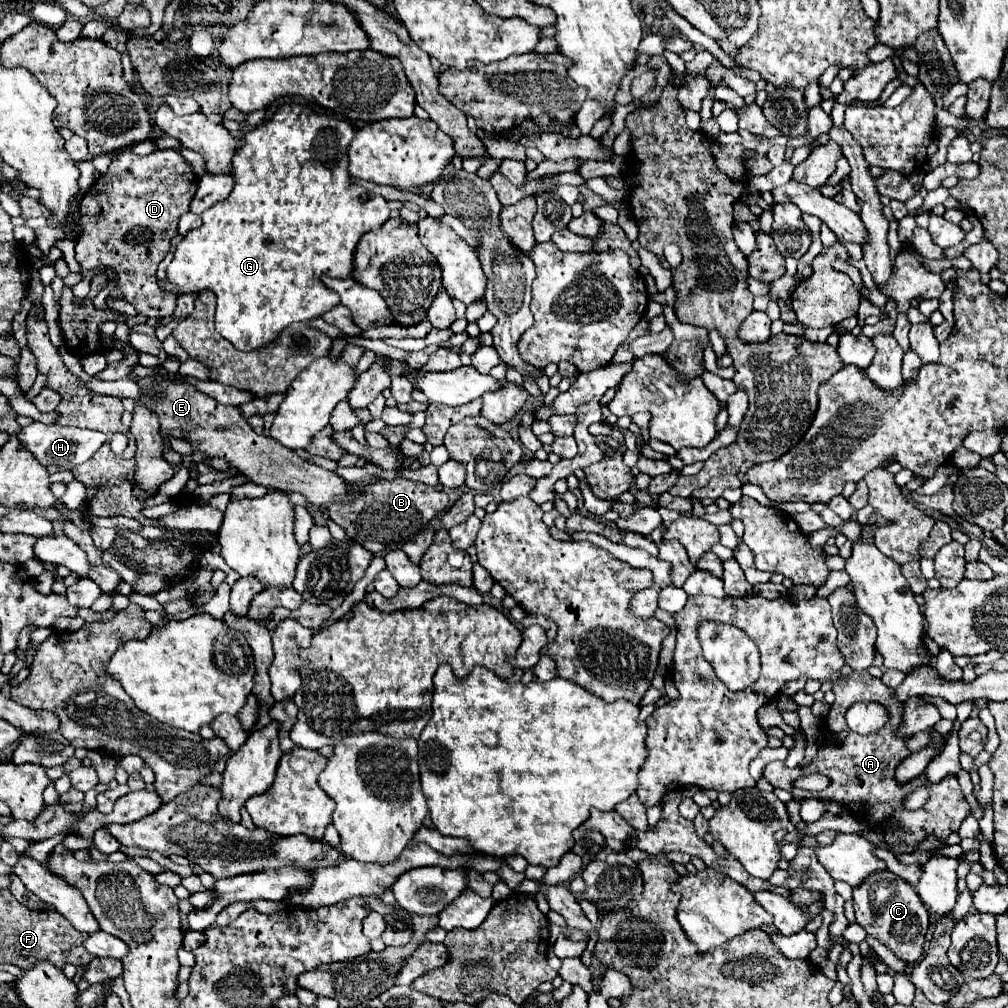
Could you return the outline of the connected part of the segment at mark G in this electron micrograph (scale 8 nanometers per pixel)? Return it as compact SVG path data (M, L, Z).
M283 105L279 109L279 113L267 121L263 127L255 127L253 131L249 131L245 135L245 143L235 151L233 157L233 179L235 179L235 187L231 191L231 195L221 201L219 205L213 205L211 209L201 213L203 225L199 229L189 231L183 241L177 245L175 249L175 257L171 261L171 265L167 267L167 281L179 287L179 295L185 293L199 293L205 289L211 290L216 296L215 311L215 329L217 333L231 341L239 351L255 351L261 349L273 341L277 341L277 337L281 335L281 331L295 323L295 321L313 321L319 319L323 313L331 311L335 305L339 305L339 295L329 291L323 283L321 277L327 275L333 278L347 278L353 273L353 255L357 249L359 239L371 231L371 229L379 229L387 219L389 219L389 205L381 195L375 195L371 191L367 191L365 187L353 185L349 181L349 173L347 173L347 149L351 143L351 137L355 135L355 129L349 121L339 121L339 119L331 119L327 115L319 115L313 113L309 107L305 105Z

